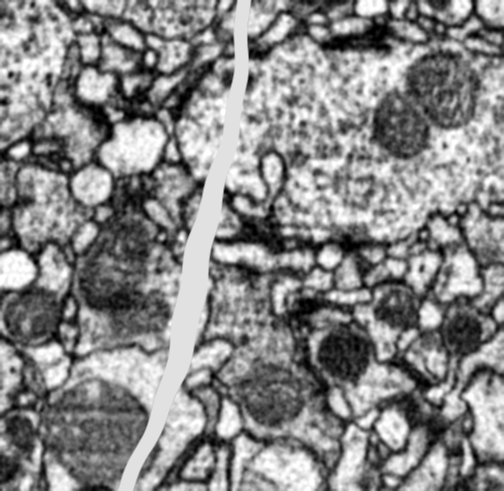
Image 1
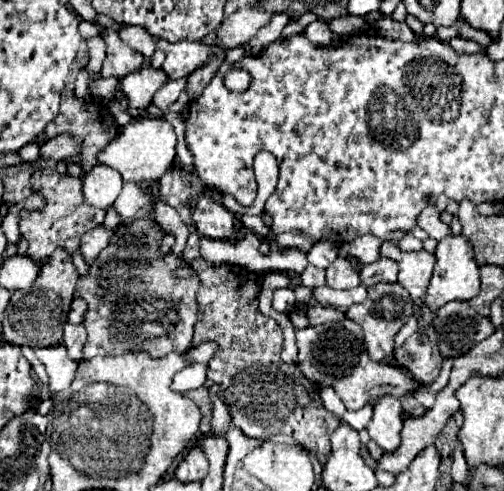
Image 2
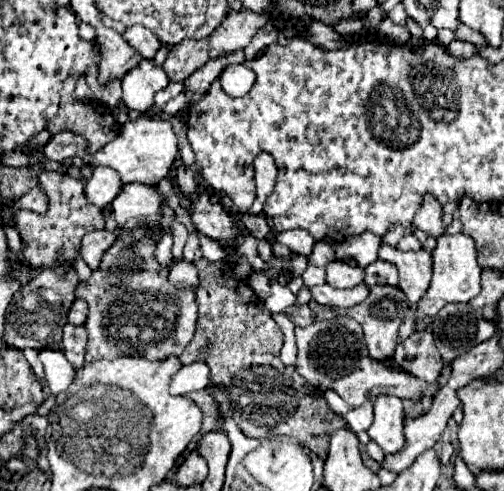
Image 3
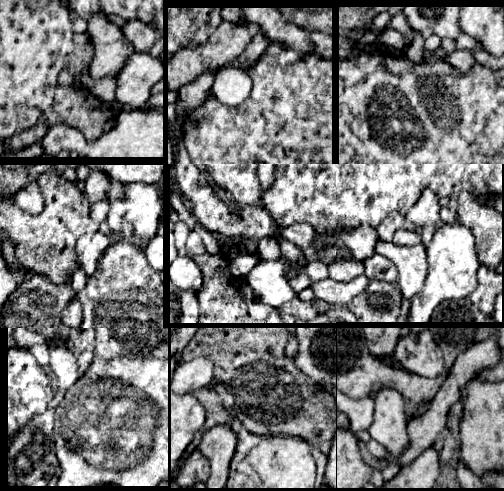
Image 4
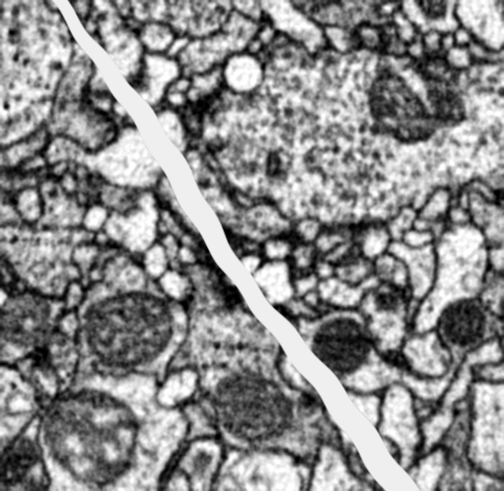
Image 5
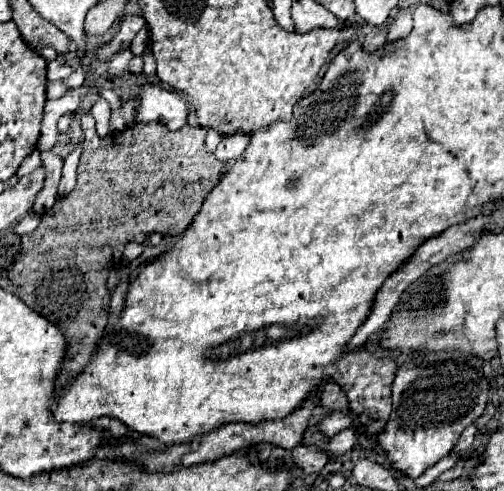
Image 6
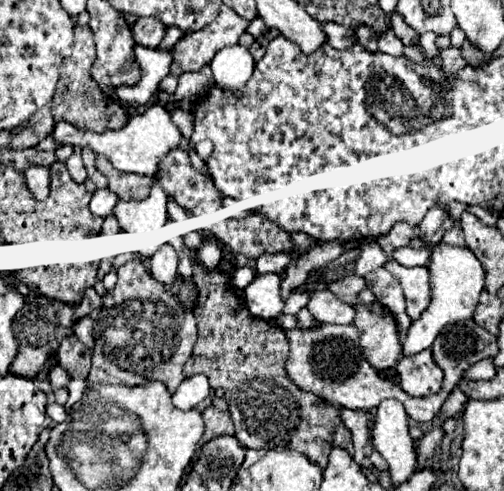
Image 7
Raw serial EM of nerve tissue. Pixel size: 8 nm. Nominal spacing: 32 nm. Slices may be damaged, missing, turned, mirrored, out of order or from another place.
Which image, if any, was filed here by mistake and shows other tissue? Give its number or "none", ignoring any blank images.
6

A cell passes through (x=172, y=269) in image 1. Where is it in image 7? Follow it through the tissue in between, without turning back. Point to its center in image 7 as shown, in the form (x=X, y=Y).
(x=141, y=334)

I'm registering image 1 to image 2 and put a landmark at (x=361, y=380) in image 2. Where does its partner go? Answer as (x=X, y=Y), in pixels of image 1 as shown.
(x=368, y=382)

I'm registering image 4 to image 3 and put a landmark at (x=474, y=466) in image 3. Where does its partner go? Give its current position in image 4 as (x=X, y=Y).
(x=475, y=462)

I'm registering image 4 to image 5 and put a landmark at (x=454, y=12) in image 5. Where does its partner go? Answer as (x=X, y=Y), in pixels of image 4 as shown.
(x=455, y=21)

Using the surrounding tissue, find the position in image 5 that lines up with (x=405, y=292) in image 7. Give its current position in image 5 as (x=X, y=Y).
(x=410, y=274)

